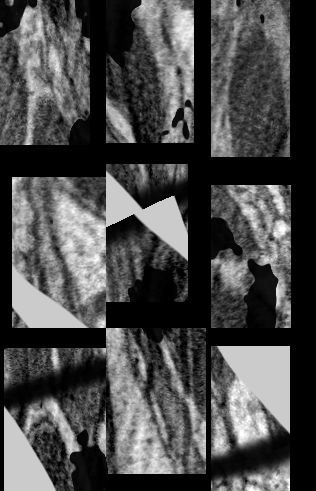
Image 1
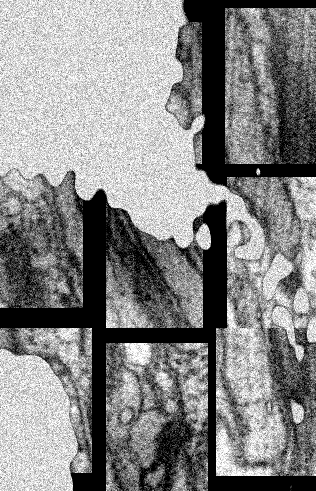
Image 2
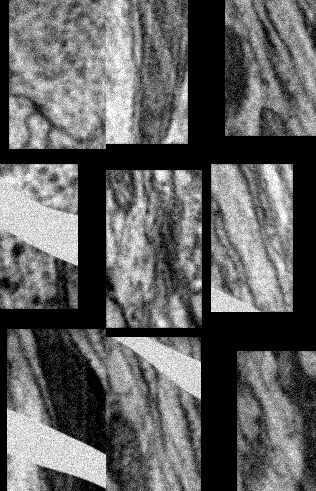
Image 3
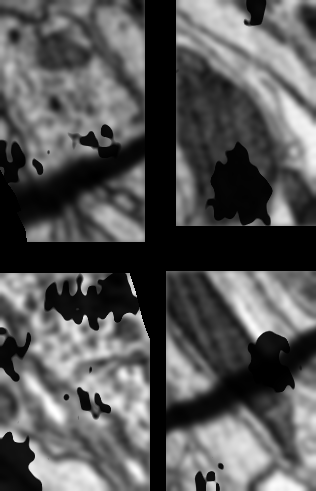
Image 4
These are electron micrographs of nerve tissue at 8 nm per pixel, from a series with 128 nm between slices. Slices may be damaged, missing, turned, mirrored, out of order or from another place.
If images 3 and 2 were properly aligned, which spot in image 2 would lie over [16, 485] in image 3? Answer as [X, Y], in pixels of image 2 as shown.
[240, 145]

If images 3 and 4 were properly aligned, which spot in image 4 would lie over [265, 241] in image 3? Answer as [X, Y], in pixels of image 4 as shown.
[284, 280]

